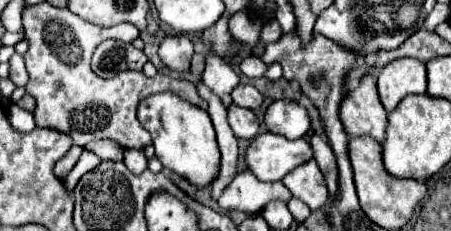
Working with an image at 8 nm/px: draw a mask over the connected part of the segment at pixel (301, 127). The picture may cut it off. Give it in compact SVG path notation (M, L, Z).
M280 99L268 105L264 115L264 125L270 133L300 139L310 129L310 117L302 105L290 99Z

